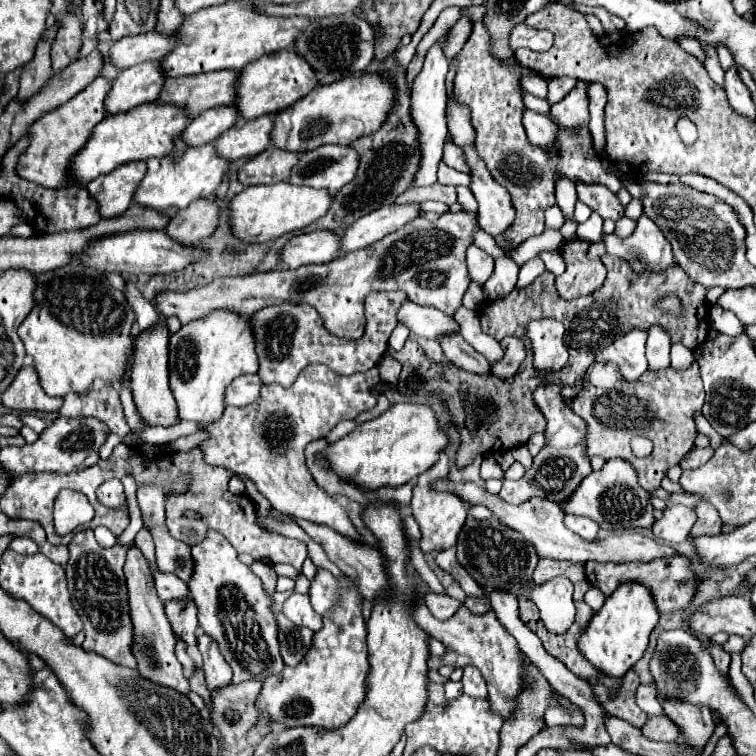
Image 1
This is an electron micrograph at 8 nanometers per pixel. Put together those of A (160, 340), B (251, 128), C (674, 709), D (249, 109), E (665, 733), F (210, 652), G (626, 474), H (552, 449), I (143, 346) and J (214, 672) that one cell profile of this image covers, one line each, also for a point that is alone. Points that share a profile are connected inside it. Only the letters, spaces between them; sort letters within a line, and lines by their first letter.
A I
B
C
D
E
F J
G
H

